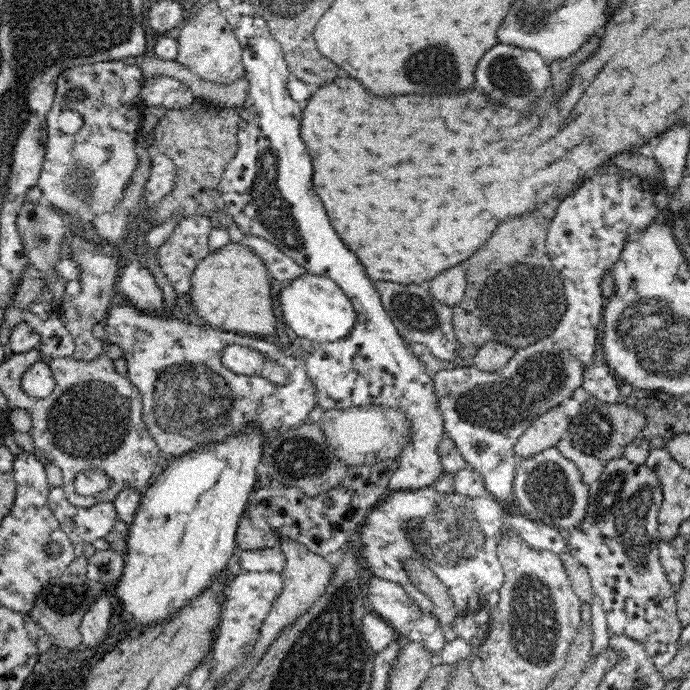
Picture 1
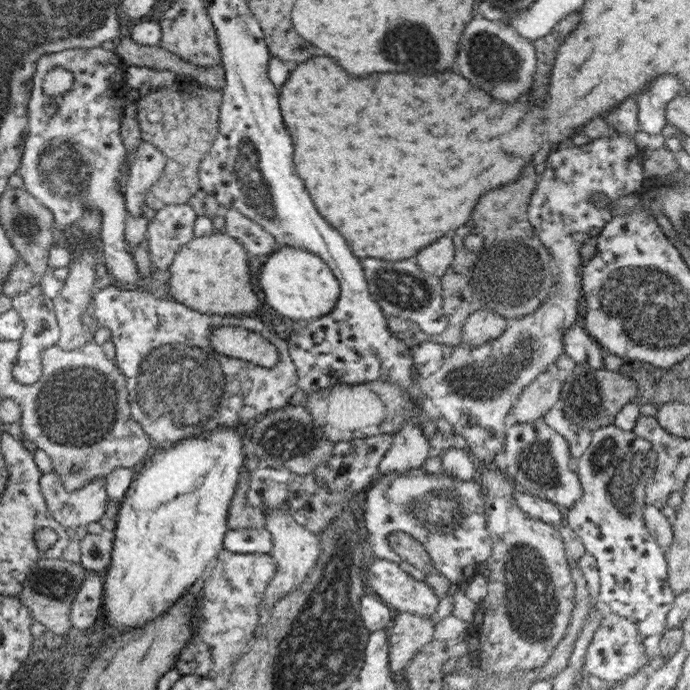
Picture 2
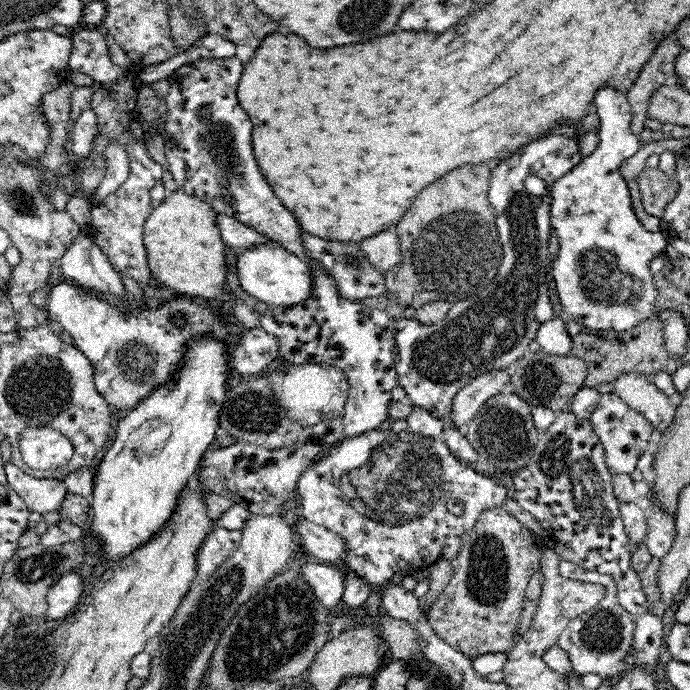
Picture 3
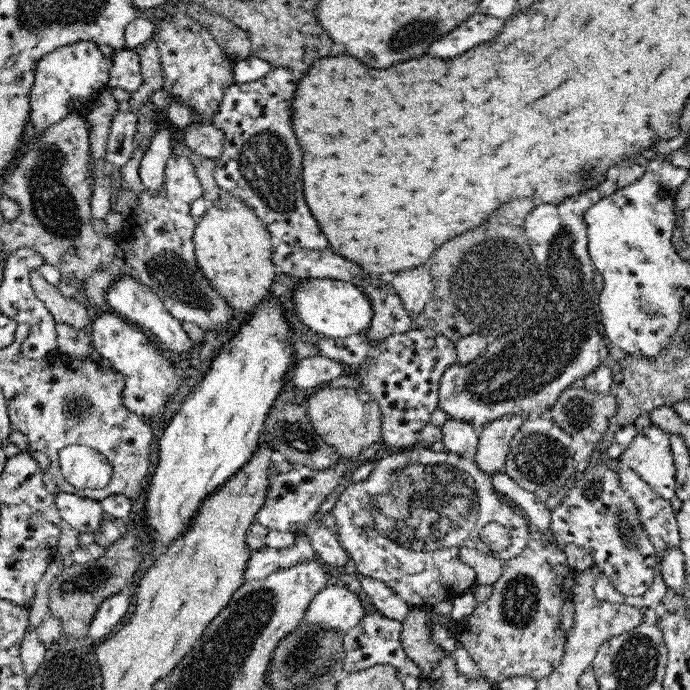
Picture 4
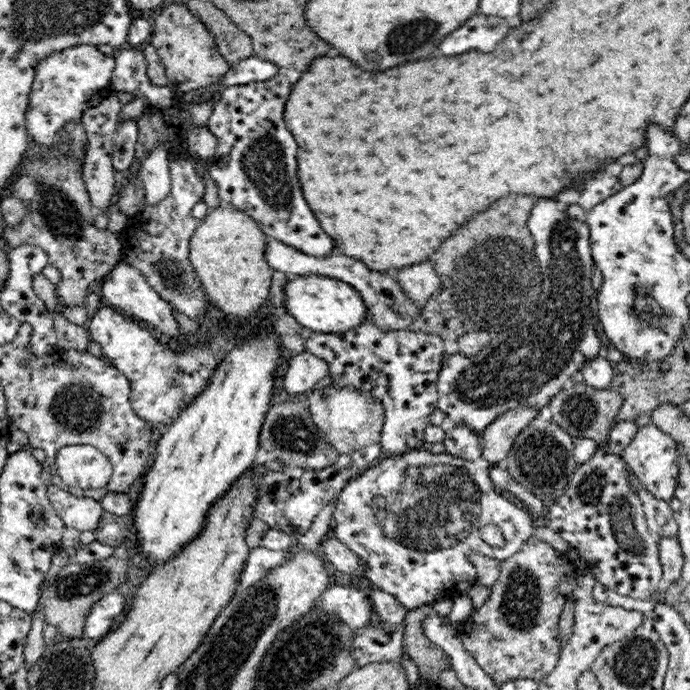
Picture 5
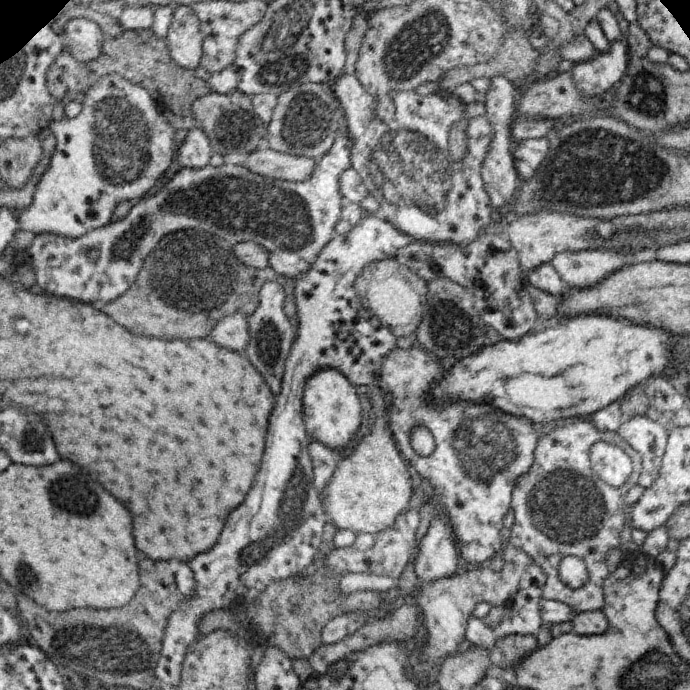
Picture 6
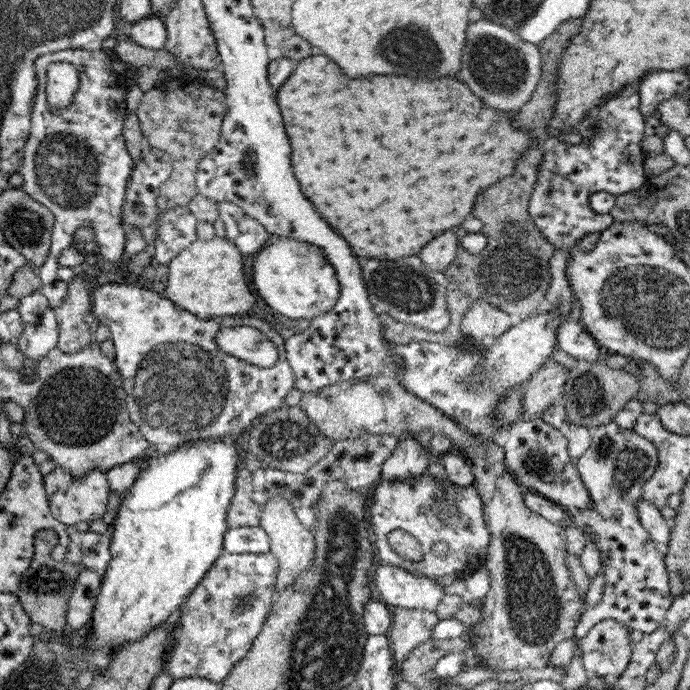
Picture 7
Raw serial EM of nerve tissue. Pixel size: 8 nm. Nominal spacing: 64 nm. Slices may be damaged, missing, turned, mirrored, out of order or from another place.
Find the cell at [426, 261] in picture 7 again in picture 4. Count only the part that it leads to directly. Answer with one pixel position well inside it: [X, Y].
[415, 287]

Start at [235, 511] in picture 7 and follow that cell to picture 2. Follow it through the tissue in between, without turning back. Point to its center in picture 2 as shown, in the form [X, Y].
[241, 516]

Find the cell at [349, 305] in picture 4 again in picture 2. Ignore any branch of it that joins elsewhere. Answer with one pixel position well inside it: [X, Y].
[295, 281]

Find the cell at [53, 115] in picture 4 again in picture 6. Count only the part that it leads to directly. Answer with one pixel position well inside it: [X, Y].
[377, 682]

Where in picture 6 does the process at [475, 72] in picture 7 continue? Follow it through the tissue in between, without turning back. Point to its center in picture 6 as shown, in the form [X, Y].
[25, 438]

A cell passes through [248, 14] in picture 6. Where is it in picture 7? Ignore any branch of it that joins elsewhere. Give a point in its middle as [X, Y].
[679, 455]

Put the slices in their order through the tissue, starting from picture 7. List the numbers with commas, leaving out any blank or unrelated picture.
7, 2, 1, 6, 3, 5, 4

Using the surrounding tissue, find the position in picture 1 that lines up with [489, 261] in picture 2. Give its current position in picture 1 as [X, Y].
[505, 286]

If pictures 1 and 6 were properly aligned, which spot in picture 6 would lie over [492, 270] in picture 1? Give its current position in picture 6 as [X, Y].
[184, 312]

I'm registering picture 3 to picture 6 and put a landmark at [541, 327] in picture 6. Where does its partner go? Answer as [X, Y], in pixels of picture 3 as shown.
[193, 484]

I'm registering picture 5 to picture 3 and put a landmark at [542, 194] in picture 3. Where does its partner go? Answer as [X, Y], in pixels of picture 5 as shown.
[585, 222]

